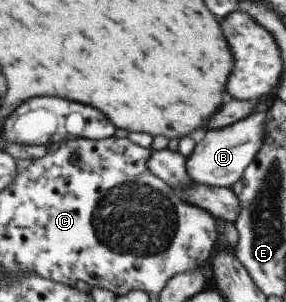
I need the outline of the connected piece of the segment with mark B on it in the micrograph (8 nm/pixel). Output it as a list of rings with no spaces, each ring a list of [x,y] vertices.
[[[265,111],[255,112],[229,125],[204,132],[201,141],[194,143],[191,155],[185,157],[187,174],[192,181],[203,185],[230,188],[241,179],[243,170],[261,148],[265,133]]]

